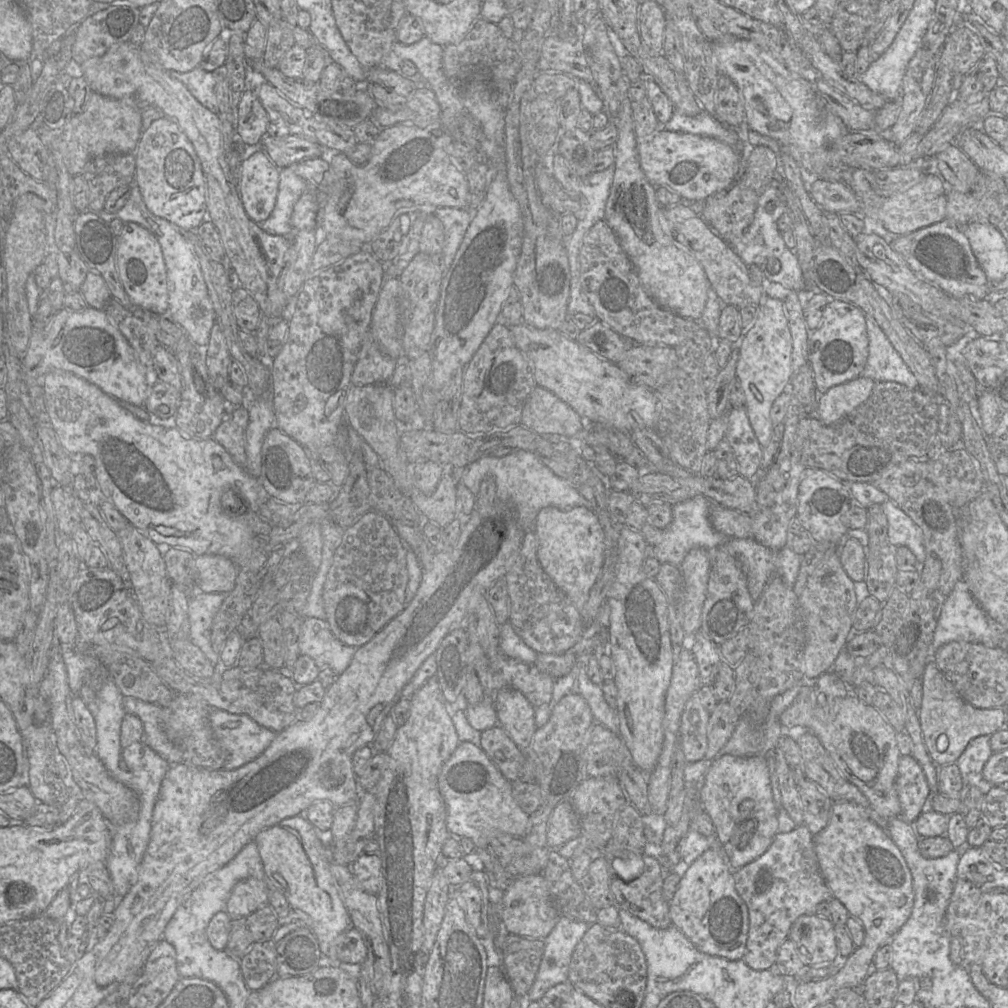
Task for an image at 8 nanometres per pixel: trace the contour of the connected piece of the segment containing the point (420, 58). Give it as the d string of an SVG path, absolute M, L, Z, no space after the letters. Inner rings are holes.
M424 36L422 39L411 45L404 45L395 41L388 54L378 66L395 72L400 72L401 63L404 60L412 61L417 69L417 73L424 78L426 85L434 92L441 108L441 124L448 132L449 125L452 123L453 118L465 112L465 109L460 97L460 85L456 85L446 77L443 71L442 58L443 47L439 44L433 43Z

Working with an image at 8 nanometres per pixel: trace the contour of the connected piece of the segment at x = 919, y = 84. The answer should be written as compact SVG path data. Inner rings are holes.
M922 46L908 64L901 87L901 109L894 125L883 135L885 138L900 145L915 131L936 71L937 56Z

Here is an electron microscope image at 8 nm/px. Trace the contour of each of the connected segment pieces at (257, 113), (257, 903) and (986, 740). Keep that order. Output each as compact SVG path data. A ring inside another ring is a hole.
M246 89L238 106L238 134L246 145L257 144L266 136L270 120L255 92Z
M241 880L233 887L225 910L232 920L248 916L269 904L270 891L271 888L265 880Z
M978 736L971 740L955 764L958 766L964 787L982 781L982 771L993 751L990 736Z

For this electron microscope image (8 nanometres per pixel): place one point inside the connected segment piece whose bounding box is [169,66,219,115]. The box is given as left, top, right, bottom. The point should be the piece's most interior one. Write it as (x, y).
(200, 83)

